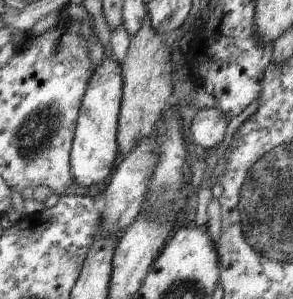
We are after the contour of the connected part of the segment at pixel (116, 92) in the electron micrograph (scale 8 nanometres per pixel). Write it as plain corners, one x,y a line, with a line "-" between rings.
113,57
108,60
103,59
101,65
96,66
96,70
88,81
85,95
82,97
82,106
76,121
70,151
70,174
72,181
83,187
101,183
111,173
113,163
117,159
116,131
123,91
121,68
122,66

